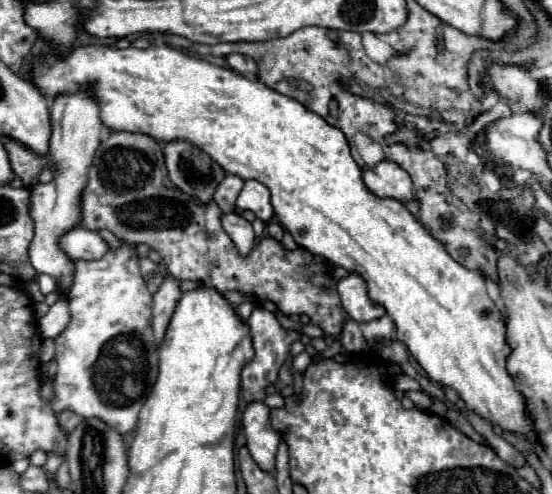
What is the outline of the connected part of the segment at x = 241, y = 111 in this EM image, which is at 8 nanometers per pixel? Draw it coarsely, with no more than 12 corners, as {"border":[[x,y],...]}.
{"border":[[168,45],[74,49],[112,131],[256,179],[294,241],[358,273],[432,381],[534,419],[506,317],[344,133]]}

